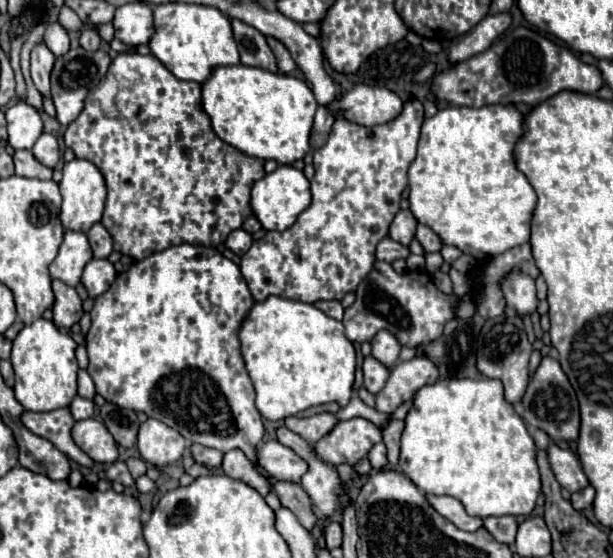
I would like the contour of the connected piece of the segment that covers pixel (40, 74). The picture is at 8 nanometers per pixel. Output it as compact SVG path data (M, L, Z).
M37 44L31 52L31 78L35 88L45 96L51 98L51 70L55 64L53 52L45 44Z

